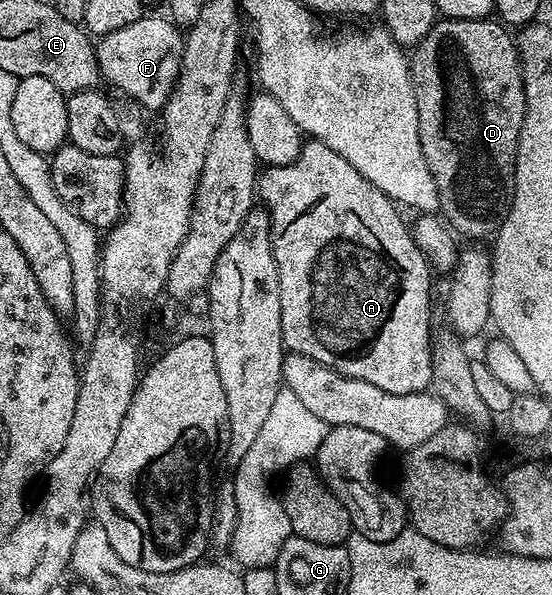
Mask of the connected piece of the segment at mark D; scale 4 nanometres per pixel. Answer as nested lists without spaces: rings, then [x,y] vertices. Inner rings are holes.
[[[489,17],[442,18],[422,37],[411,55],[419,109],[419,145],[437,186],[439,211],[444,222],[458,236],[466,235],[469,241],[496,236],[513,200],[517,146],[525,116],[525,79],[521,76],[518,44],[508,34],[512,35]]]

